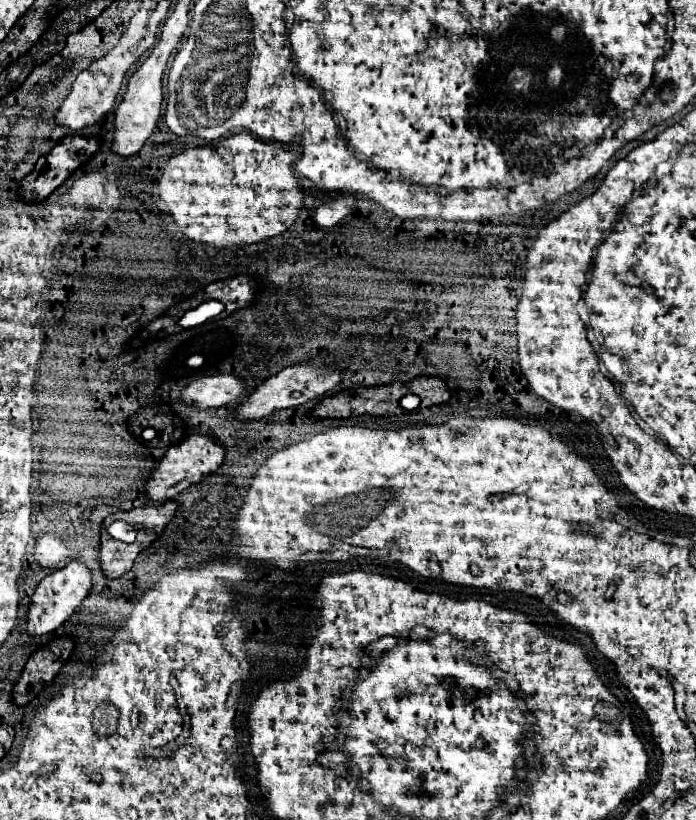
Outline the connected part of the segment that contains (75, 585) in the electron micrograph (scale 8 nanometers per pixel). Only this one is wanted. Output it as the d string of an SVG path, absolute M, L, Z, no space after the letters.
M71 561L65 569L57 569L53 575L47 575L35 589L35 595L31 597L31 605L27 611L27 635L41 637L57 627L61 627L67 617L75 611L75 607L89 595L91 591L91 573L83 563Z

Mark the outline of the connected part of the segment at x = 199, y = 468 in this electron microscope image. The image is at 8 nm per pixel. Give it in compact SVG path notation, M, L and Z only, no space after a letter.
M205 435L187 437L179 445L173 445L165 451L165 455L161 457L161 461L157 463L157 467L153 469L151 477L145 483L145 497L153 503L165 503L175 499L189 485L199 483L203 477L213 473L223 463L223 455L225 455L223 447L215 443L211 437L205 437Z

